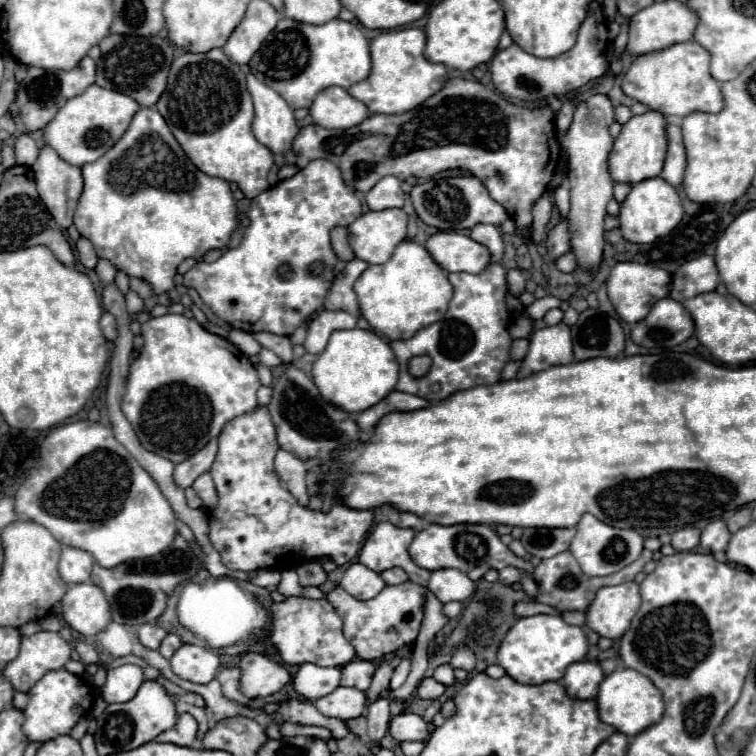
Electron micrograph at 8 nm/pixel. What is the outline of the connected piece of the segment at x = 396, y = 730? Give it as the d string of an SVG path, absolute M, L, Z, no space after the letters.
M401 713L401 715L393 717L389 733L399 743L403 743L403 741L425 741L429 737L427 723L423 721L423 717L415 715L415 713Z

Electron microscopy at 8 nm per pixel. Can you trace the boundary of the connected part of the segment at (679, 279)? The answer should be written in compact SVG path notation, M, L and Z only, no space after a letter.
M701 255L689 263L683 263L673 273L671 297L675 301L685 301L689 297L715 291L717 283L719 283L719 273L713 257Z

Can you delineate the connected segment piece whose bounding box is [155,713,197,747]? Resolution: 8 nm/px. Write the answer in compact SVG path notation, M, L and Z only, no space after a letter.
M183 713L183 715L179 715L177 725L171 727L169 731L163 731L155 741L191 747L195 741L195 735L197 735L197 721L189 713Z

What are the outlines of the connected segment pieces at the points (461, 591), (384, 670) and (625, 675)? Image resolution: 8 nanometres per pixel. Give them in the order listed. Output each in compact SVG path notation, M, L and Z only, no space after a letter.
M439 569L431 573L429 589L437 595L441 603L447 601L465 601L473 595L475 583L457 569Z
M383 661L383 663L377 667L375 675L373 675L373 683L371 683L371 689L369 689L369 693L367 693L367 699L369 699L369 701L377 699L383 691L389 689L389 679L391 679L391 675L393 675L391 663L389 663L389 661Z
M617 669L611 675L603 679L597 693L597 705L599 705L599 717L603 723L613 725L623 735L637 735L645 727L657 723L661 719L665 705L661 699L661 691L653 687L651 679L645 679L645 675L633 671L633 669Z

